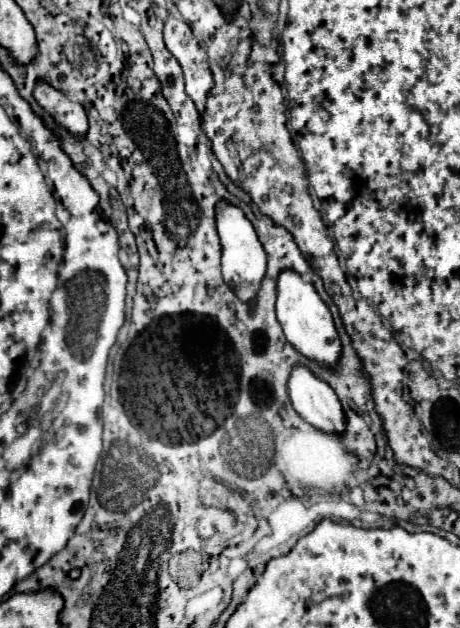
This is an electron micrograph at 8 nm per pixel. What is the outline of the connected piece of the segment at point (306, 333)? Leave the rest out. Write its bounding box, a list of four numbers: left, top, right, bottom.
[277,270,341,370]

